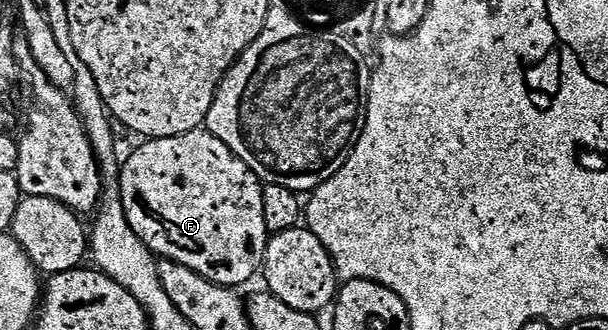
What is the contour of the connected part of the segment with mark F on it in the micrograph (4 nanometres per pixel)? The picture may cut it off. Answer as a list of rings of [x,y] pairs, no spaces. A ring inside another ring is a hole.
[[[197,129],[190,133],[182,133],[165,139],[149,139],[141,144],[141,147],[132,156],[129,159],[125,158],[122,163],[120,196],[130,229],[134,229],[137,237],[144,240],[144,244],[151,249],[153,255],[164,259],[173,259],[175,263],[186,265],[202,277],[223,287],[240,289],[243,288],[243,283],[250,282],[255,275],[257,278],[258,272],[264,265],[264,254],[270,238],[270,232],[266,229],[266,213],[262,209],[264,184],[260,182],[259,177],[229,147],[222,145],[222,141],[218,141],[218,137],[214,137],[206,129]]]

